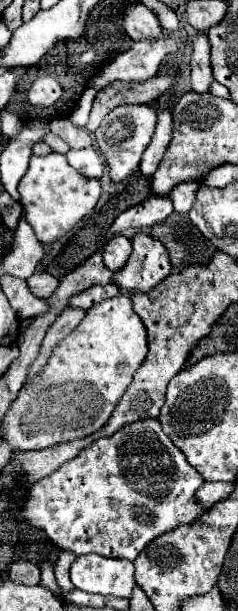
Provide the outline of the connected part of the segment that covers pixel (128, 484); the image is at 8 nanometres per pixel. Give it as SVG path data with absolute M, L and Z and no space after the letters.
M137 420L109 438L99 438L77 458L63 464L25 492L25 506L19 518L41 528L51 544L75 556L99 554L107 558L135 560L141 550L157 536L179 524L199 522L209 508L201 506L195 492L203 486L203 476L187 462L183 452L165 436L159 420Z

